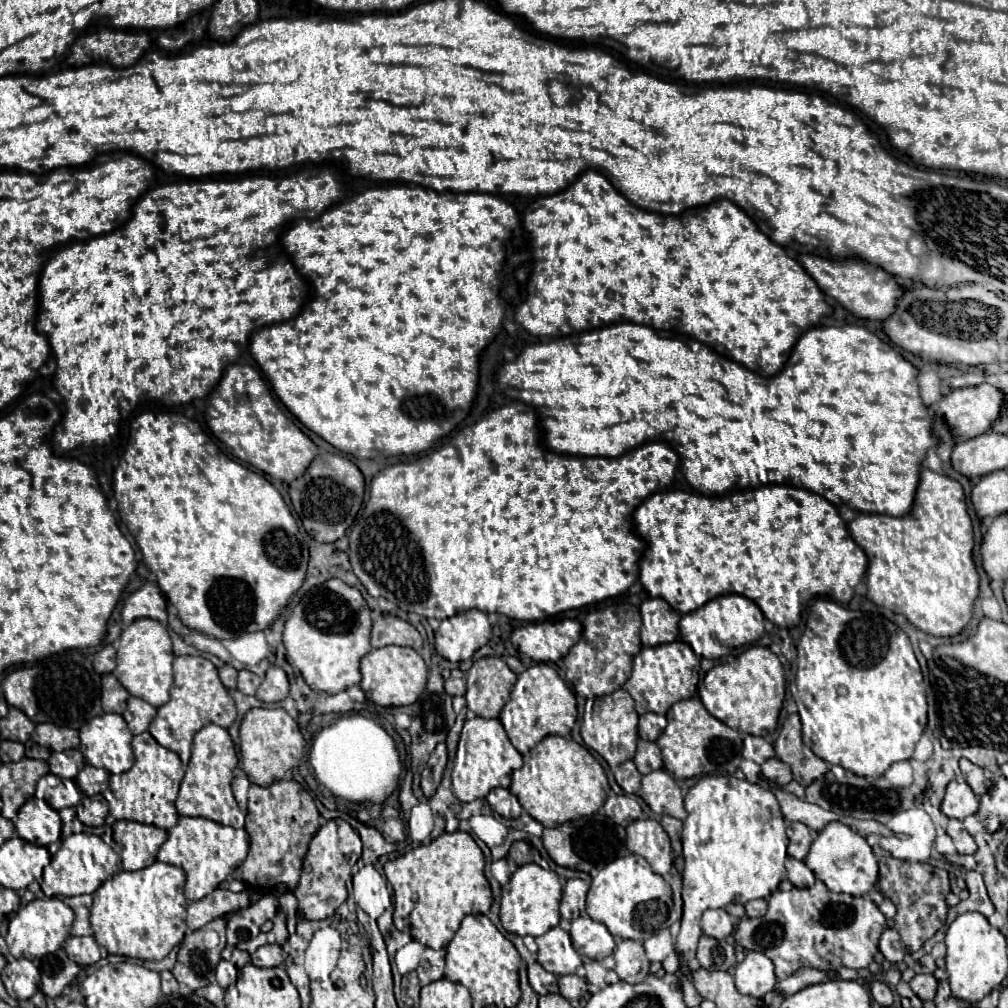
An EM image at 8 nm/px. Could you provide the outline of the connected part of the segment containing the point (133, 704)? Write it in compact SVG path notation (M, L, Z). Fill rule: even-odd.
M140 697L128 699L128 709L124 711L124 719L134 735L144 733L154 717L156 717L156 707L152 707L150 703L146 703Z

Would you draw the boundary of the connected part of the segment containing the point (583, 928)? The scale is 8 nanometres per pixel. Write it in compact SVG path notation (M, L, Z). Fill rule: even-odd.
M580 915L578 919L572 921L570 937L572 937L574 949L582 957L596 959L596 961L610 955L614 951L614 947L616 947L614 937L606 929L606 925L590 919L588 915Z

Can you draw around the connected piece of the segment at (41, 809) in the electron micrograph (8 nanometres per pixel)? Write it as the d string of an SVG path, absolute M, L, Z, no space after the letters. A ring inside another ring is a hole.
M28 799L18 811L16 819L16 831L18 835L36 845L50 845L60 841L60 815L56 809L52 809L48 803L42 799Z

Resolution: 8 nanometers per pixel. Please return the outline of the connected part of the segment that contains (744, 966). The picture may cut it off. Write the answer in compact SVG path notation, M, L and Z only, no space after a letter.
M748 951L746 959L732 973L734 973L736 989L742 995L764 997L776 985L772 961L766 955L756 953L756 951Z

